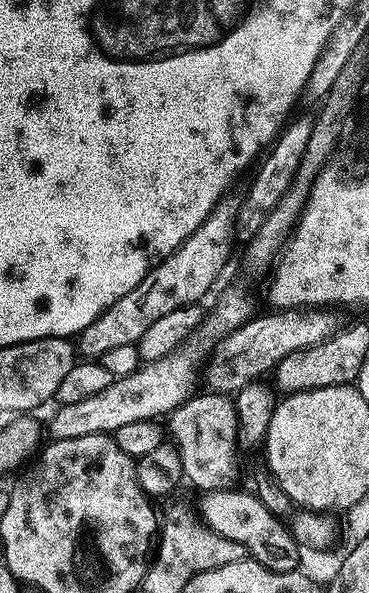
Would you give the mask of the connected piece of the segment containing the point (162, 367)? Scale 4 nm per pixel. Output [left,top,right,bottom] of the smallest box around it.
[46,353,196,440]

